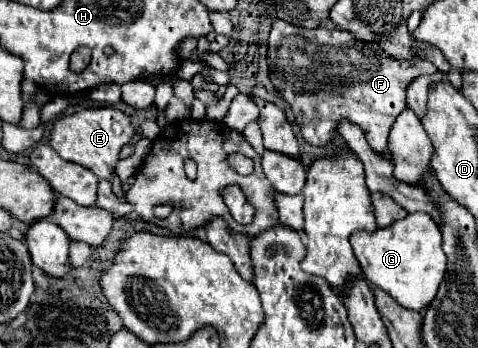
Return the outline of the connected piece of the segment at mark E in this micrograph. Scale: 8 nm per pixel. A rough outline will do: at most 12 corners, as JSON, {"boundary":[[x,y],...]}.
{"boundary":[[106,105],[54,121],[48,145],[110,179],[136,129]]}

